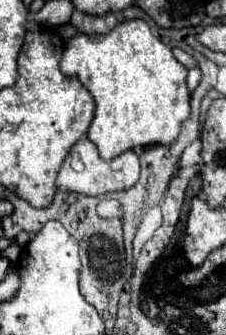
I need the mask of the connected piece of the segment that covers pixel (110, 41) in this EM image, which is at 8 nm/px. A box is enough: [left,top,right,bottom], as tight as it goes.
[60,19,190,161]

